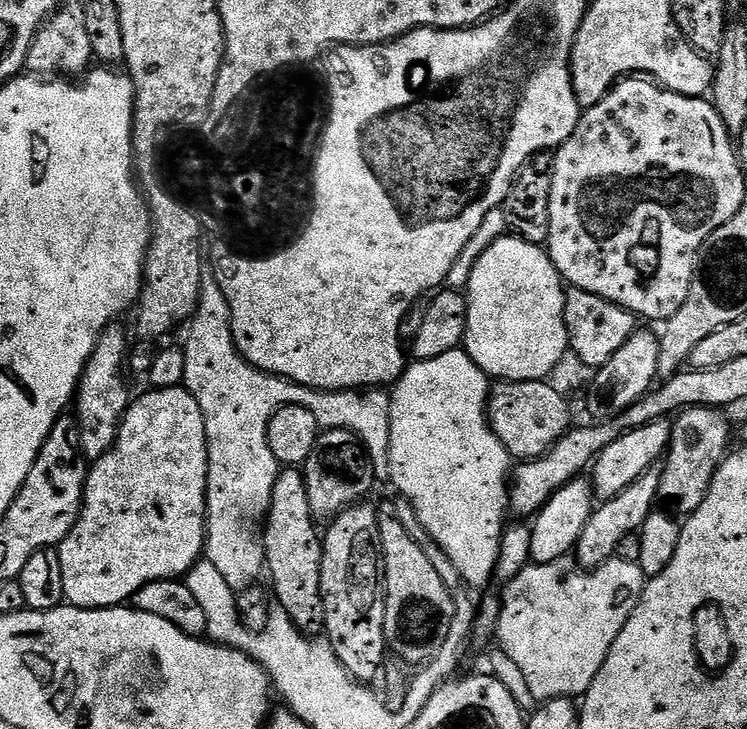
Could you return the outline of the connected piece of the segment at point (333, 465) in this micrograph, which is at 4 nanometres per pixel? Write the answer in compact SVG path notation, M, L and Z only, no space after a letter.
M329 427L321 431L316 445L302 465L306 494L310 494L310 514L317 525L327 526L337 520L347 508L365 499L372 484L377 483L376 469L368 457L368 449L350 430Z

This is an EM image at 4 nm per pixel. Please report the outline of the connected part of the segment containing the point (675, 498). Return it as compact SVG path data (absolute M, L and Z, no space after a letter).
M686 408L675 417L664 468L660 472L659 499L669 513L687 518L702 506L712 476L730 452L728 420L724 415L719 408Z

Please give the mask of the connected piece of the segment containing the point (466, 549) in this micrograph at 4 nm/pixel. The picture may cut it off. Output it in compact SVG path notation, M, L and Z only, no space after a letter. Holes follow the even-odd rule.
M459 347L446 354L438 354L438 358L409 363L390 395L390 484L412 503L421 526L444 551L453 570L466 583L480 588L488 579L493 579L496 570L500 542L506 531L504 519L510 516L510 469L514 464L506 446L502 446L488 426L486 409L490 378L468 357L463 347ZM452 431L469 432L476 439L476 449L461 454L461 464L456 464L455 458L446 449L440 448L440 436Z

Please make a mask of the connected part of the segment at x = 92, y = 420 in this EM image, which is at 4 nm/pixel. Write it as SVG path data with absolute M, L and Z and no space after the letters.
M109 326L100 335L100 341L94 346L86 362L74 398L74 409L76 408L74 418L77 422L79 447L90 464L95 463L116 443L117 431L132 401L132 394L129 394L123 380L126 357L129 355L128 340L124 337L123 330L116 327L120 326Z

